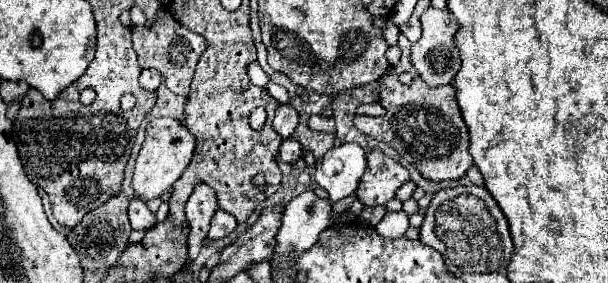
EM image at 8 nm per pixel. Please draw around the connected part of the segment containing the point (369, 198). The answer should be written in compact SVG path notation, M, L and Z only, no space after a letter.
M378 150L368 152L366 160L368 166L360 178L356 198L364 206L386 206L394 198L396 190L408 182L410 174L400 162L388 158Z

